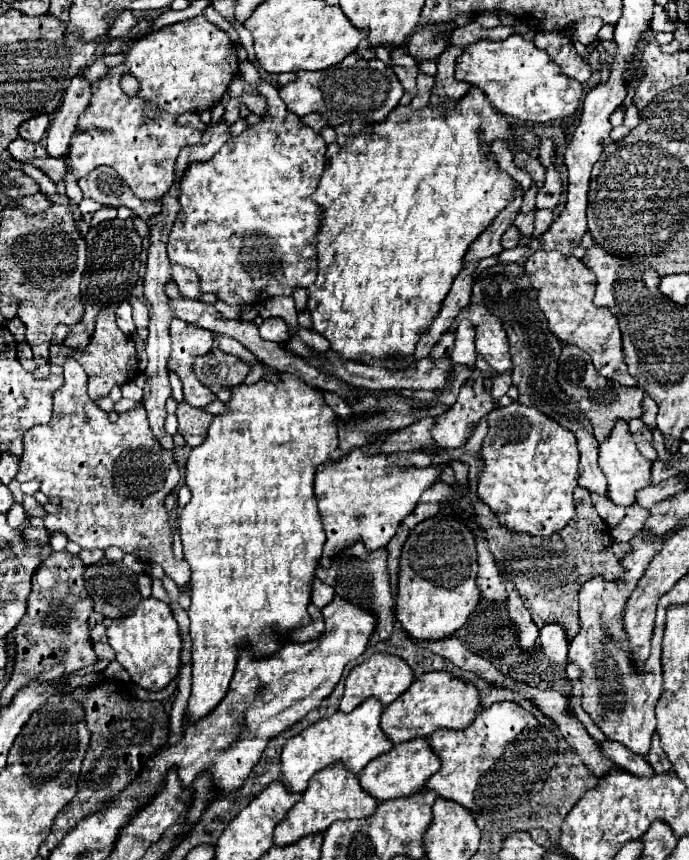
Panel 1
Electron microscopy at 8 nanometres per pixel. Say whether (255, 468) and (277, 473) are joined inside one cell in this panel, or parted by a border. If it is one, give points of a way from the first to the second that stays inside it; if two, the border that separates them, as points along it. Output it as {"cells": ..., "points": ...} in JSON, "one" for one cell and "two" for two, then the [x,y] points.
{"cells":"one","points":[[265,478]]}

